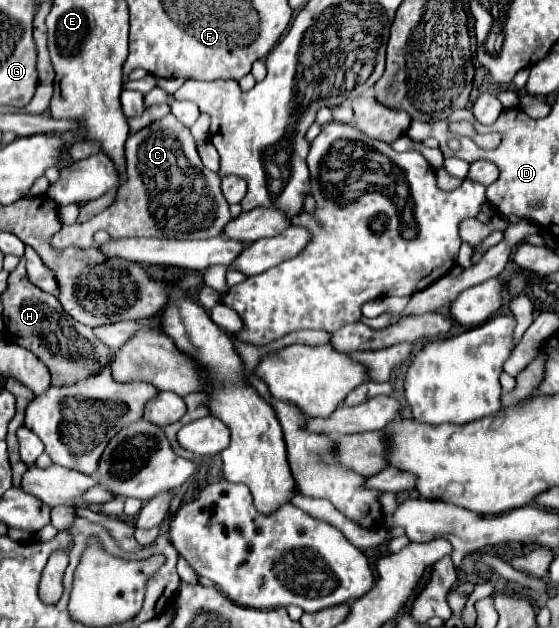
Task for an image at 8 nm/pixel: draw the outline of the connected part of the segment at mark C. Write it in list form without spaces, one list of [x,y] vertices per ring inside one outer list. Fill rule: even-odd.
[[[173,114],[157,120],[151,128],[143,128],[143,132],[129,134],[125,144],[125,160],[127,182],[121,184],[115,204],[89,222],[63,226],[63,230],[53,238],[57,248],[67,248],[71,244],[80,248],[91,247],[97,230],[109,232],[115,240],[131,236],[175,240],[213,238],[221,236],[223,228],[233,220],[229,204],[223,200],[219,188],[219,176],[203,166],[191,130],[175,120]]]

